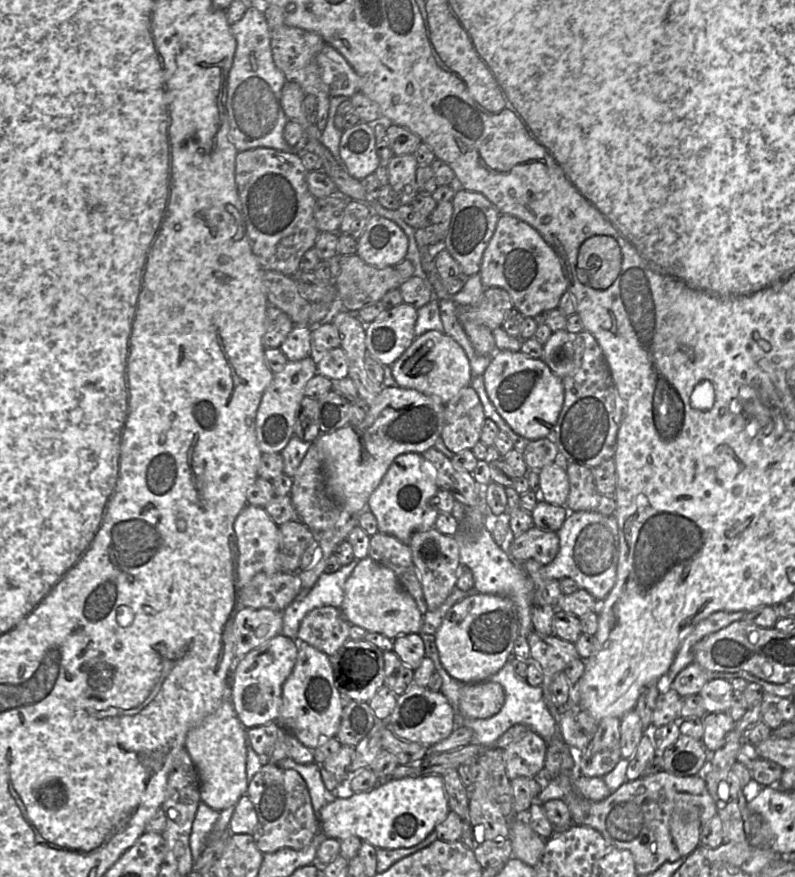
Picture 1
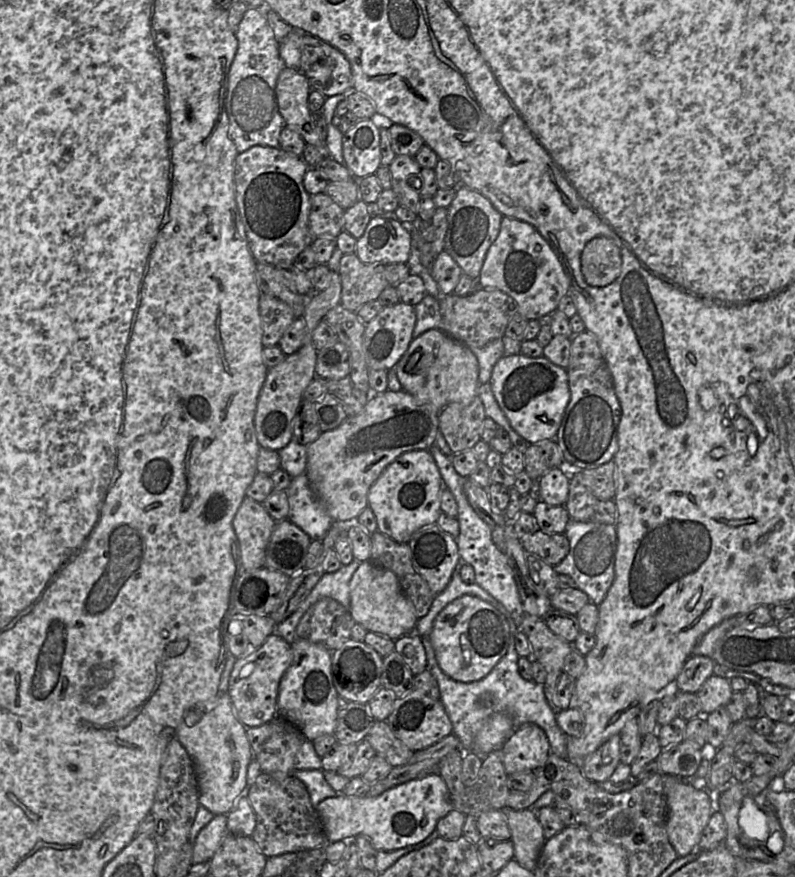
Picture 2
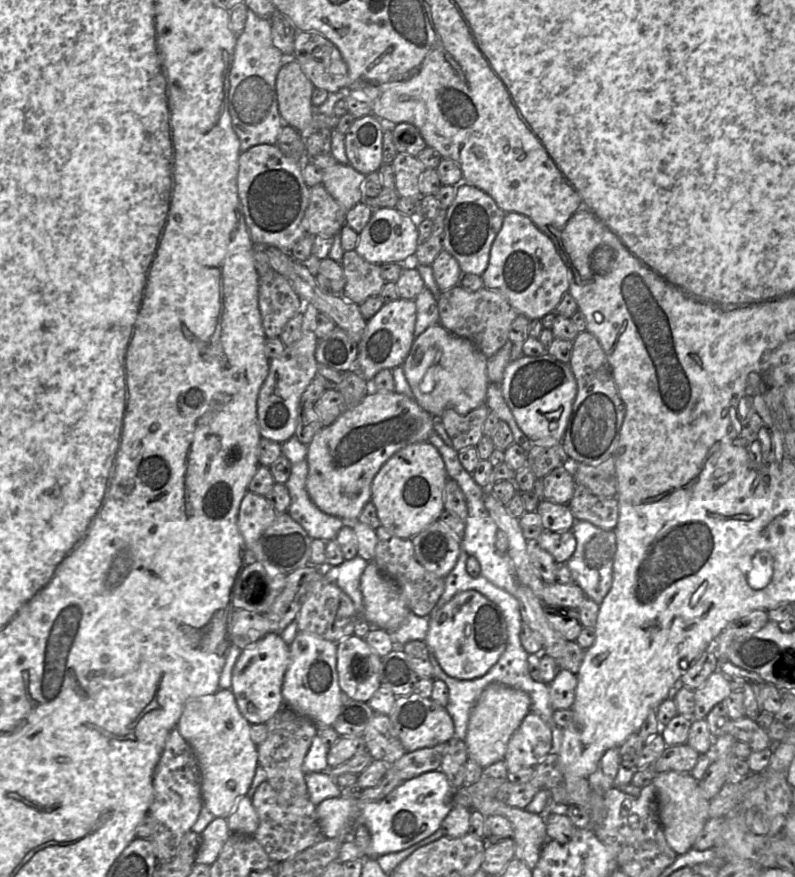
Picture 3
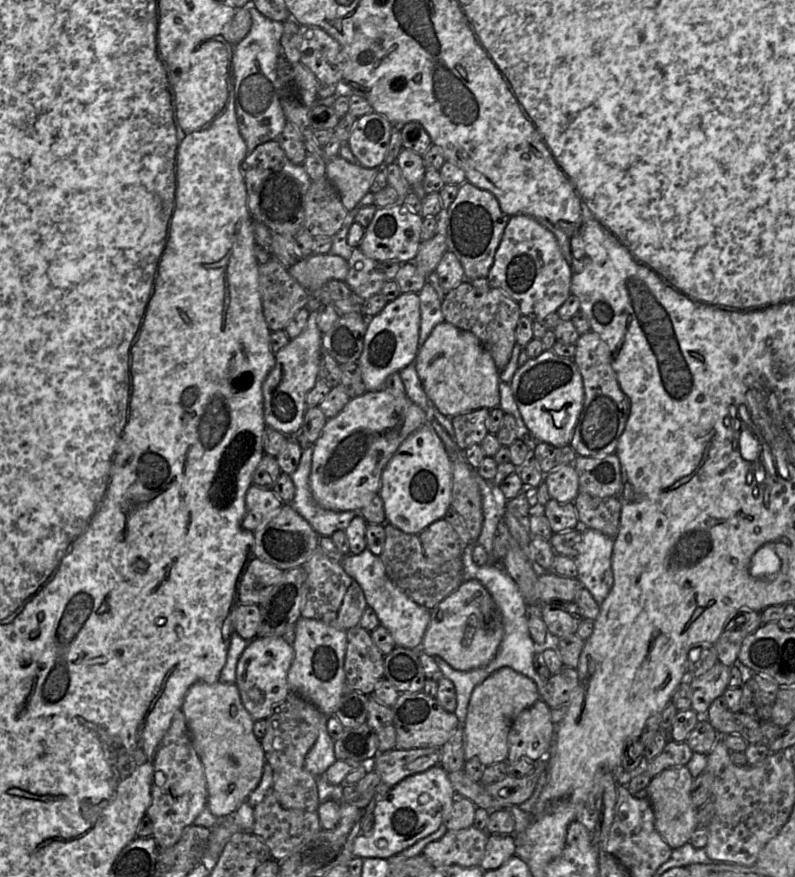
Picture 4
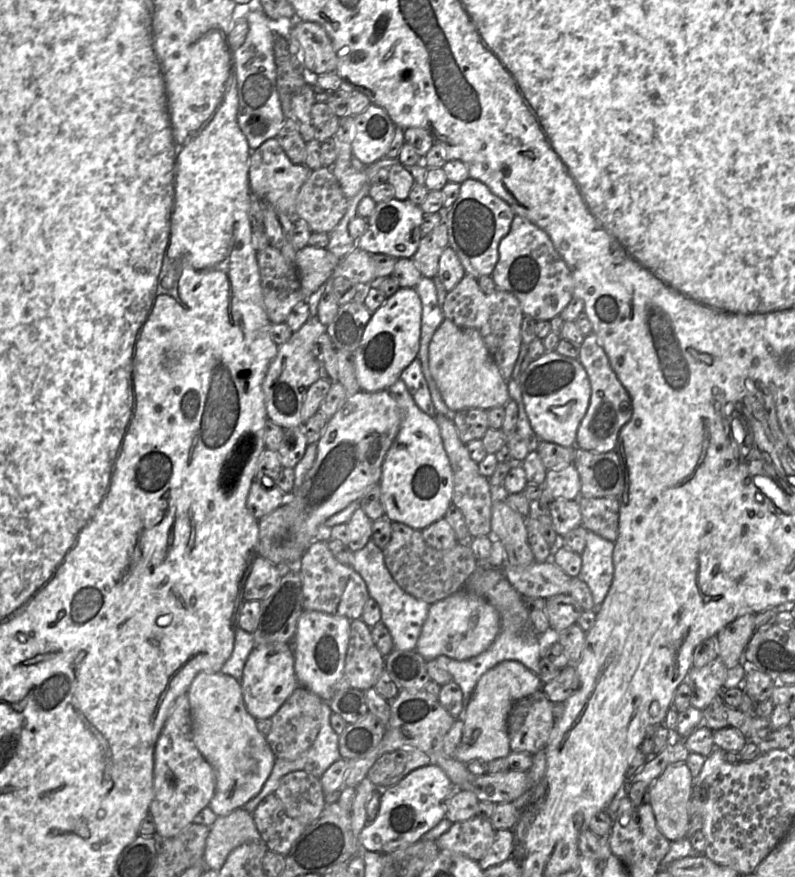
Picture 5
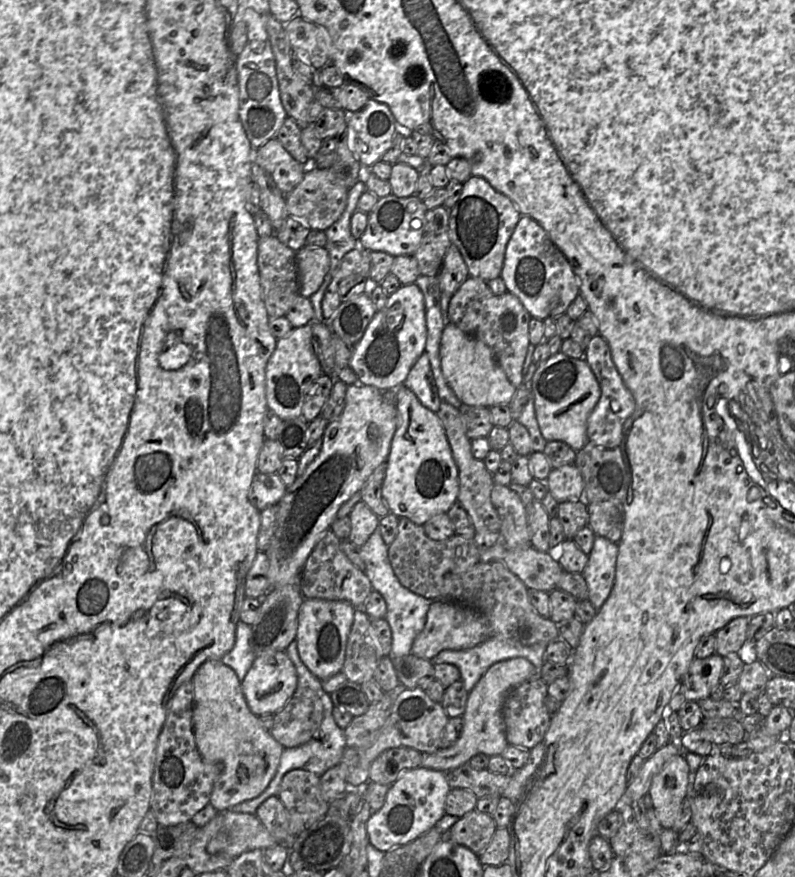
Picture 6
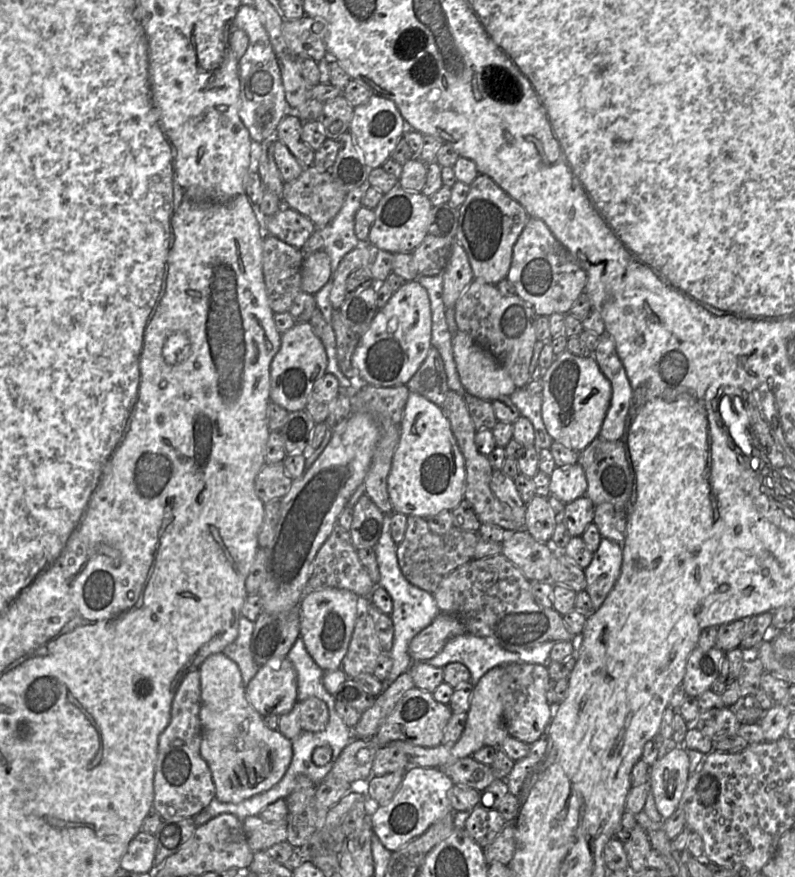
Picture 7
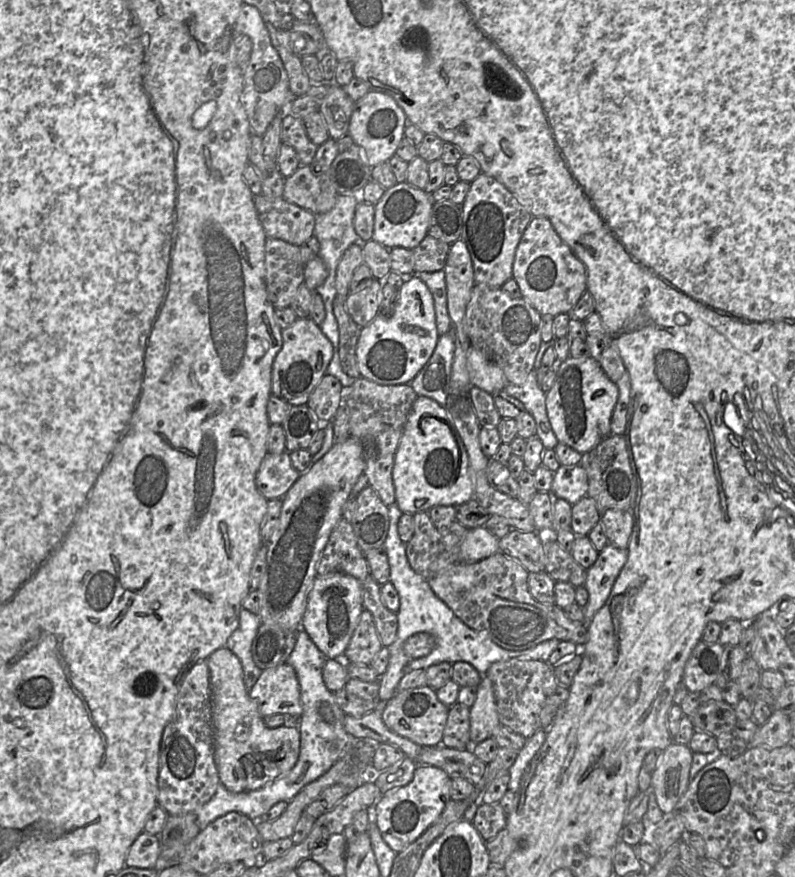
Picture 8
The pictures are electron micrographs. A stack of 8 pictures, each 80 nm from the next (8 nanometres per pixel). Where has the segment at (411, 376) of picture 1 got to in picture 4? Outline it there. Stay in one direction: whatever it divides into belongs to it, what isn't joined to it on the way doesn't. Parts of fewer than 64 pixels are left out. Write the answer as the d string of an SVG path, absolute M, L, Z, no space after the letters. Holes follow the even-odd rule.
M443 321L419 348L414 364L428 400L443 415L452 418L480 408L499 407L500 370L472 332Z

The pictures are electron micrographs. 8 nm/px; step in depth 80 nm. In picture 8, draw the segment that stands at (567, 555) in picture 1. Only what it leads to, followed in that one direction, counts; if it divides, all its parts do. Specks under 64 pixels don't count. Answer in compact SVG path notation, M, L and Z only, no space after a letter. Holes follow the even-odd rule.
M608 543L598 554L594 564L587 569L584 587L589 599L582 607L585 620L590 621L596 612L606 603L614 582L628 558L627 549Z

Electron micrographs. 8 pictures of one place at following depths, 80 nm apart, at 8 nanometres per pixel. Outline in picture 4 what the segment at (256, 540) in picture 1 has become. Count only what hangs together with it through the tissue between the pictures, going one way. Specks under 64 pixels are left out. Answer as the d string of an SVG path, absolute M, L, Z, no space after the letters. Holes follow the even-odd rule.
M252 484L245 497L246 513L242 528L254 532L269 516L282 506L281 500L270 489L261 489Z

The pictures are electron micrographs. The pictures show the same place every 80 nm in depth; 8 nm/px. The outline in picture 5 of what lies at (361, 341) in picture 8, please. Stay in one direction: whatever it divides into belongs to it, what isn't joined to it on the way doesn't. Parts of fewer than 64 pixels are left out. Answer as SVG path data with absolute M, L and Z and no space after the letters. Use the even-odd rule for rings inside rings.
M399 288L373 312L359 346L353 353L356 379L361 390L386 390L417 357L421 336L421 300L415 288Z

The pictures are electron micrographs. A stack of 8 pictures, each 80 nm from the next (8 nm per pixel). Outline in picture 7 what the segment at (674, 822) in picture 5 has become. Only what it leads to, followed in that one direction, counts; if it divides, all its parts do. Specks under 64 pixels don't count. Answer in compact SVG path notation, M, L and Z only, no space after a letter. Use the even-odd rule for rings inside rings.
M677 746L662 756L649 768L649 781L655 805L664 820L679 806L686 788L689 772L687 749Z

